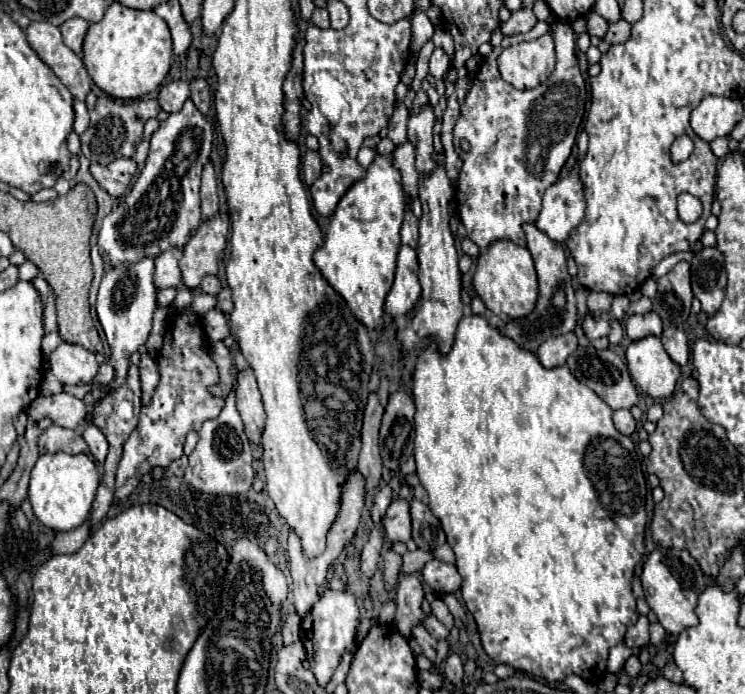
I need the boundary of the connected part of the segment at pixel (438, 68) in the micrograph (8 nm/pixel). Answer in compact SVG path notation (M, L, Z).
M436 47L434 53L432 53L432 57L430 57L430 75L432 75L434 79L442 79L444 73L448 71L448 67L450 67L448 55L444 53L444 49Z

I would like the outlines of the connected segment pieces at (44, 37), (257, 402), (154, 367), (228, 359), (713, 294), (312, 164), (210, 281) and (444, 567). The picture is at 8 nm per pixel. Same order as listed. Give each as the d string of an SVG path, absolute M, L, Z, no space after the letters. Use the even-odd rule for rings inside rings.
M30 23L26 37L30 47L58 75L70 93L84 101L92 87L92 79L88 77L82 59L64 45L60 29L52 23Z
M250 369L238 373L236 407L238 407L238 413L244 421L244 431L250 439L250 443L260 445L266 413L264 413L264 407L262 407L262 397L260 397L254 373Z
M144 353L140 359L140 381L142 381L142 405L148 405L152 399L152 393L160 381L158 375L158 363L152 355Z
M220 341L220 343L212 343L210 345L210 355L214 359L214 363L218 365L218 371L220 371L220 384L213 385L208 389L214 396L226 397L234 385L234 375L232 375L232 355L230 351L226 349L226 345Z
M716 247L702 249L692 259L692 291L702 303L702 311L712 317L724 299L726 269L722 253Z
M306 151L304 161L302 161L302 173L308 187L322 175L322 159L316 151Z
M208 275L208 277L204 277L204 281L202 281L200 289L202 289L202 293L208 293L208 295L218 295L222 287L220 287L220 281L218 281L218 277L214 277L214 275Z
M432 559L422 569L424 581L436 591L436 593L454 593L462 585L462 577L454 565L448 565L444 561Z

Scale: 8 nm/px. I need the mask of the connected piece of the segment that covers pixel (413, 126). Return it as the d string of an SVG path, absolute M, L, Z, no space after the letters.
M430 103L422 105L416 115L408 121L408 141L416 147L416 169L418 173L428 173L432 169L432 161L428 161L428 153L432 153L432 127L436 115Z

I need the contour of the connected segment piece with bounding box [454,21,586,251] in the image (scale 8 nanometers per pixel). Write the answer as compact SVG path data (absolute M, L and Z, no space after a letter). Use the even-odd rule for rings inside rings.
M536 23L528 33L518 33L504 37L502 45L496 47L484 61L476 75L476 81L472 83L462 107L460 117L454 127L454 149L462 159L462 169L458 177L458 211L460 221L468 233L468 239L474 241L482 251L488 249L494 241L506 239L516 245L526 245L526 237L522 231L522 223L536 221L540 207L542 207L542 195L544 191L558 181L560 169L564 167L572 145L576 141L578 127L584 117L584 103L586 103L586 83L582 79L578 61L576 61L576 35L568 23L554 23L554 41L556 41L556 69L554 75L536 89L530 91L518 91L510 83L506 83L500 77L500 71L496 67L498 53L512 45L514 41L528 41L532 37L540 37L546 33L546 23ZM460 139L470 141L470 151L464 151L460 147Z

